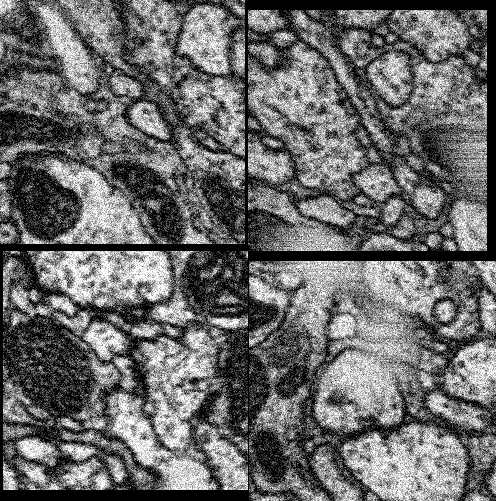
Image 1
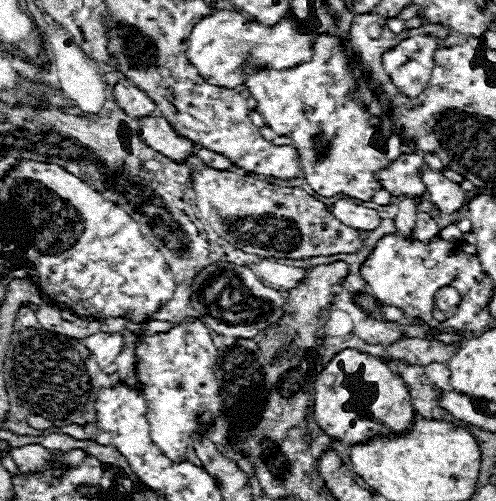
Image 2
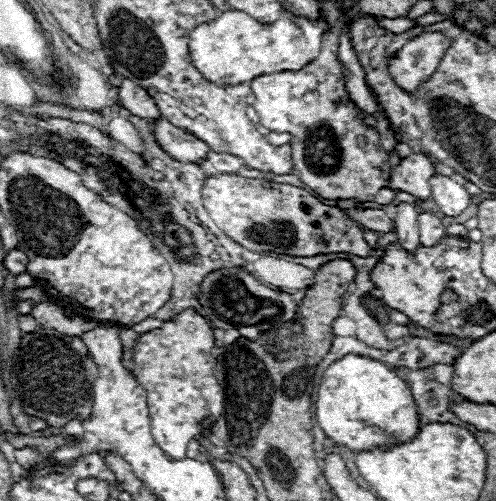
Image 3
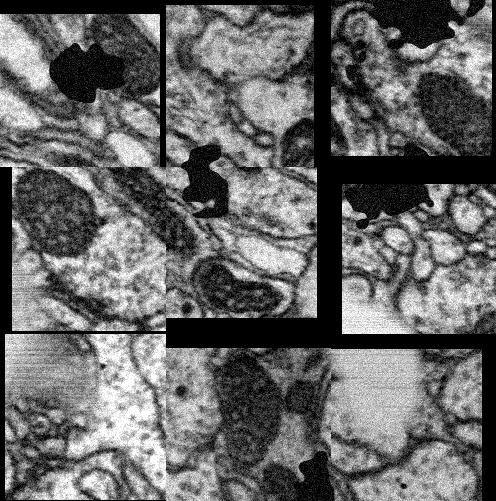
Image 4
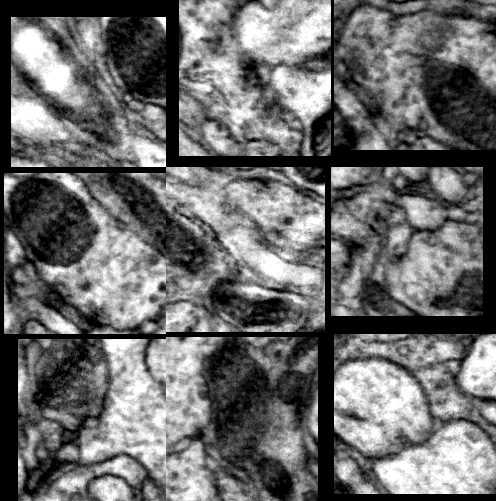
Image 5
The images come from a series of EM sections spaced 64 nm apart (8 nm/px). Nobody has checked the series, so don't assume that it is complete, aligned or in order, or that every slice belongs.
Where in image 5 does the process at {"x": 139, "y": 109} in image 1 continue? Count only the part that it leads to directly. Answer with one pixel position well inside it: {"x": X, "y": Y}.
{"x": 219, "y": 136}

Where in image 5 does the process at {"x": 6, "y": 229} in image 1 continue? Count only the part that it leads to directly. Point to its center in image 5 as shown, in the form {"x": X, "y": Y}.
{"x": 26, "y": 275}

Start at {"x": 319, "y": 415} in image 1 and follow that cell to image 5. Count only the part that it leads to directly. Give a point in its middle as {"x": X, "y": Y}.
{"x": 377, "y": 408}

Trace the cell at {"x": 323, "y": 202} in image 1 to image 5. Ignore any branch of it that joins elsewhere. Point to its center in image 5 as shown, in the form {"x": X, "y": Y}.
{"x": 393, "y": 215}

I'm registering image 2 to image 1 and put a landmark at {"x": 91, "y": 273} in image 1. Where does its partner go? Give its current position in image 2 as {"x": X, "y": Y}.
{"x": 93, "y": 287}

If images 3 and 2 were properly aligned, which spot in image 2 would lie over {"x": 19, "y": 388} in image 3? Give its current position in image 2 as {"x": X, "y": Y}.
{"x": 19, "y": 388}

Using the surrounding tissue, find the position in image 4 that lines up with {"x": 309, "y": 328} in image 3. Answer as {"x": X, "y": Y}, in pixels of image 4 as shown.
{"x": 294, "y": 312}

